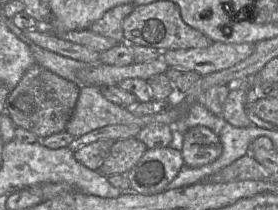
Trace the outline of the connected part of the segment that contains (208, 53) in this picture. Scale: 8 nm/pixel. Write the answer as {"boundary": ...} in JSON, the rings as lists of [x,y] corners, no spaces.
{"boundary":[[[212,42],[205,48],[168,50],[162,54],[170,68],[195,71],[203,77],[245,60],[253,53],[255,45]]]}

